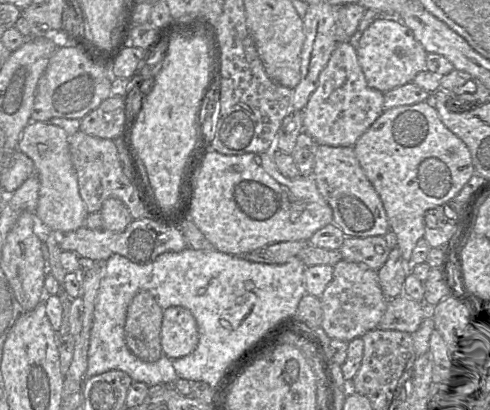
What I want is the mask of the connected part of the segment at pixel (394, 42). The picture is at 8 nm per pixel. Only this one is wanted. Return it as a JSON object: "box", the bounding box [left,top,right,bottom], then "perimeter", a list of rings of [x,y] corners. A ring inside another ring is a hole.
{"box":[356,17,427,93],"perimeter":[[[397,17],[374,21],[362,32],[356,52],[367,85],[382,93],[411,83],[419,72],[426,70],[427,52]]]}

